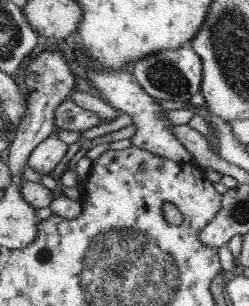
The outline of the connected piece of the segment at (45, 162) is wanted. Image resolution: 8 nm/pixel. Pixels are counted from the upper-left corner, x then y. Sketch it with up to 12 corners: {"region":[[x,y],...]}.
{"region":[[53,133],[31,152],[26,165],[49,175],[69,146]]}

